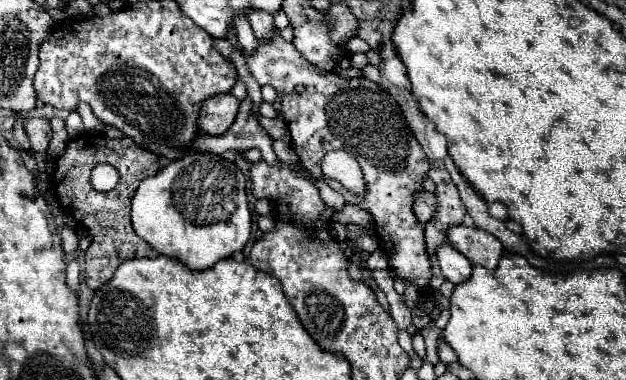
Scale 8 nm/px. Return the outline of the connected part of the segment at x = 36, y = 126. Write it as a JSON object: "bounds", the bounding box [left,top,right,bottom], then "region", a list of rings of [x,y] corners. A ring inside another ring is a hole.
{"bounds":[17,117,51,151],"region":[[[17,117],[17,119],[25,123],[25,131],[31,141],[31,151],[47,151],[49,141],[51,141],[49,121],[47,119],[23,119],[23,117]]]}

